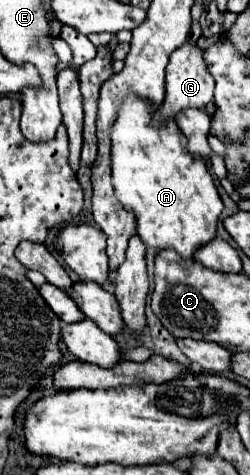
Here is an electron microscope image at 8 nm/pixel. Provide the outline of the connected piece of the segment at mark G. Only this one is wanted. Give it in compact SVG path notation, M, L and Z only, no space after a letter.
M184 44L182 48L178 48L178 52L172 52L170 62L166 66L166 98L164 104L160 108L160 116L158 122L162 126L168 126L170 120L176 120L178 112L184 112L188 108L198 108L204 110L208 102L212 102L212 90L214 90L214 78L210 76L204 58L202 58L202 50L198 46L192 44Z

